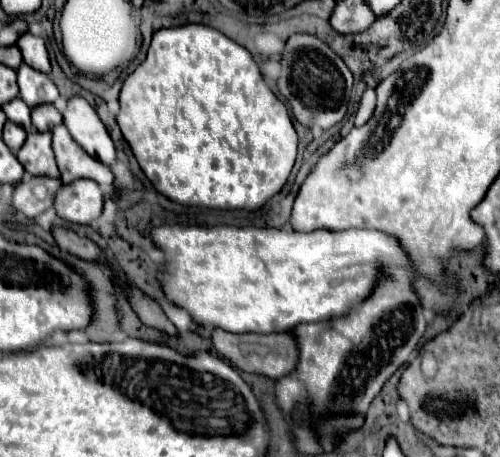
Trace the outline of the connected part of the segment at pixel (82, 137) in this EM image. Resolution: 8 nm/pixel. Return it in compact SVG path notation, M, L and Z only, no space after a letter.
M71 98L63 110L65 126L69 128L73 140L99 162L113 166L117 162L115 144L103 126L101 118L85 98Z

